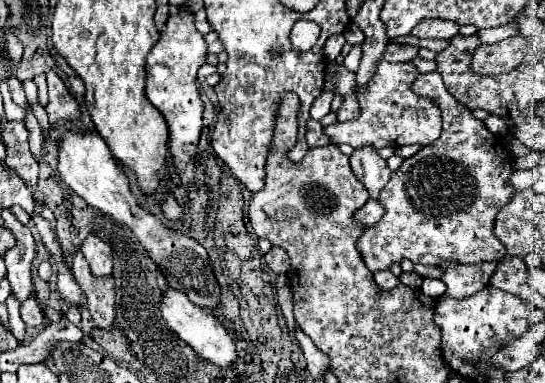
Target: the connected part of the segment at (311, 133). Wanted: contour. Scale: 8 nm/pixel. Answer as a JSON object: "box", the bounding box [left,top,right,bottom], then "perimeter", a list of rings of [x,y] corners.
{"box":[306,118,330,148],"perimeter":[[[310,118],[310,120],[306,122],[306,142],[308,142],[310,148],[330,144],[330,140],[324,138],[324,134],[322,134],[322,124],[320,124],[318,120],[312,120],[312,118]]]}

